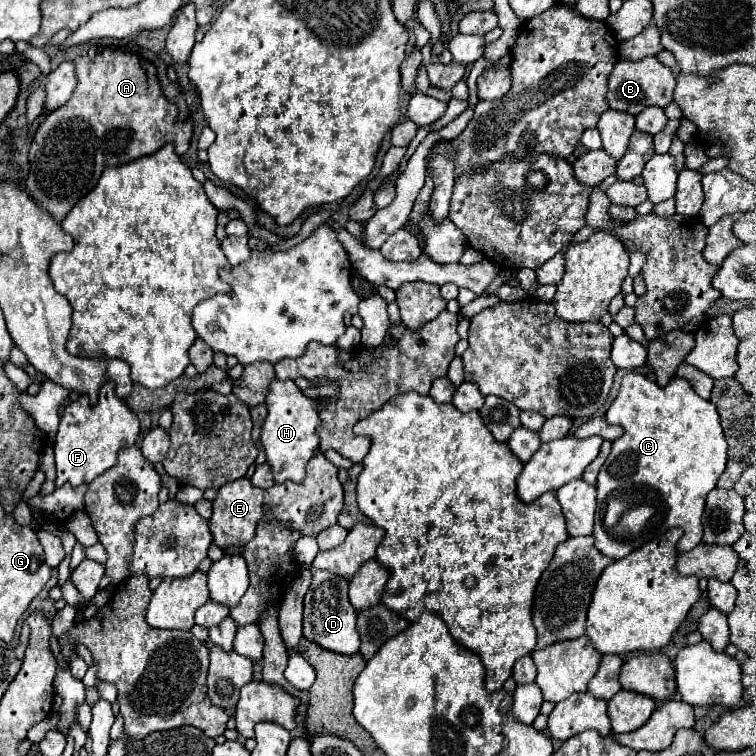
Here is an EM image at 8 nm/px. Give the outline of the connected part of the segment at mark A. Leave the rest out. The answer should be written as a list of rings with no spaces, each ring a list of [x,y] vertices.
[[[104,50],[94,60],[88,56],[80,56],[74,60],[76,66],[76,92],[64,108],[48,114],[46,120],[38,126],[32,144],[30,144],[30,172],[26,178],[26,192],[30,198],[50,212],[50,216],[62,224],[68,212],[78,204],[82,196],[86,196],[96,184],[100,174],[108,166],[122,166],[130,160],[154,154],[166,144],[176,148],[176,154],[184,154],[190,146],[192,138],[192,124],[190,122],[176,122],[178,110],[172,102],[164,98],[160,92],[160,84],[156,78],[156,68],[144,58],[134,54],[122,54],[116,50]]]

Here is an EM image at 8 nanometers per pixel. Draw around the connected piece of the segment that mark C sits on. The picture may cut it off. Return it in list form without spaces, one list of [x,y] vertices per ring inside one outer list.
[[[626,374],[622,378],[620,392],[606,412],[608,424],[624,428],[624,436],[612,442],[612,452],[606,458],[598,474],[598,504],[604,506],[606,498],[614,492],[632,492],[638,488],[650,488],[660,494],[662,512],[654,514],[646,532],[648,538],[614,538],[602,524],[594,524],[596,548],[606,556],[618,560],[632,550],[646,544],[650,538],[662,534],[668,528],[682,528],[684,536],[678,542],[678,552],[688,552],[702,540],[702,512],[706,496],[716,488],[718,478],[726,468],[726,438],[720,426],[720,416],[710,400],[700,398],[684,378],[674,378],[666,388],[658,388],[642,374]]]

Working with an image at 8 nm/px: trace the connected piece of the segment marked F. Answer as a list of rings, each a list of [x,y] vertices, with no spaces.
[[[104,384],[98,394],[98,404],[92,408],[88,396],[80,396],[76,402],[68,404],[60,428],[54,440],[56,454],[56,486],[70,482],[72,486],[90,484],[94,478],[102,476],[112,464],[118,462],[118,452],[122,446],[132,446],[140,434],[140,424],[134,412],[114,394],[114,384]]]

